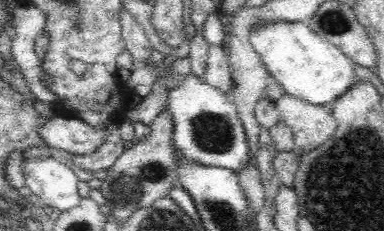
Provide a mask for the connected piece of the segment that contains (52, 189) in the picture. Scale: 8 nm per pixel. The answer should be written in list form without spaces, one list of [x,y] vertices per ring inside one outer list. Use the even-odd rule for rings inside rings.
[[[22,157],[20,176],[30,193],[40,197],[44,205],[60,209],[61,212],[74,207],[81,197],[78,195],[76,173],[54,157]]]

